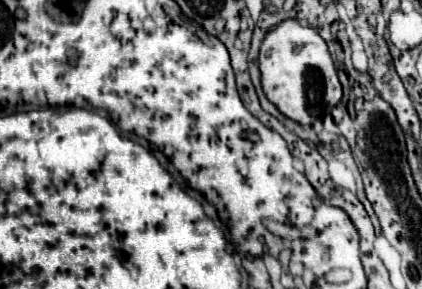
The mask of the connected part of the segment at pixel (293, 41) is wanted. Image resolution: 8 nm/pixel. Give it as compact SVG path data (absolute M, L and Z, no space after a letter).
M284 20L266 34L260 46L260 72L268 100L300 124L312 124L342 100L342 86L326 42L316 28L302 26L298 20Z

